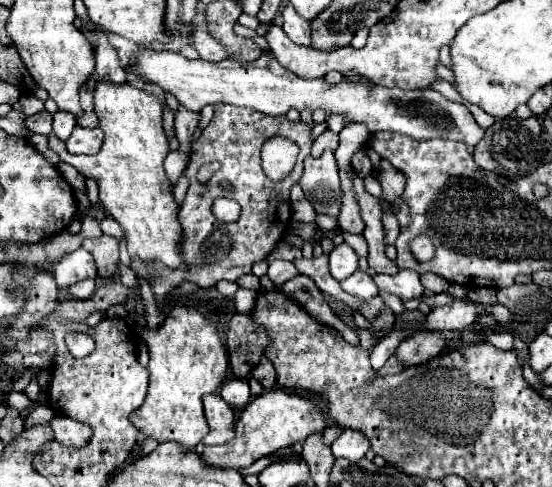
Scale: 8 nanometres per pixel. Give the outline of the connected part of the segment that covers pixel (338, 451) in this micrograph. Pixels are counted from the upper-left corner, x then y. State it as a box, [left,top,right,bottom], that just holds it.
[331,429,369,461]

